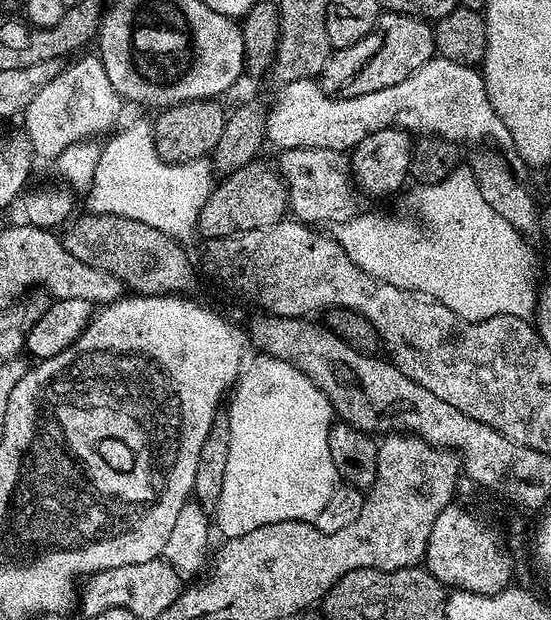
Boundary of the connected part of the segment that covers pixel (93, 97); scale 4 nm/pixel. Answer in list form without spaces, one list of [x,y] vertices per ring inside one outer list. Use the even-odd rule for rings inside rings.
[[[91,54],[91,56],[85,56],[65,69],[61,68],[51,80],[43,84],[41,90],[23,111],[26,130],[24,133],[28,144],[31,146],[32,153],[36,157],[41,156],[48,158],[48,160],[54,160],[69,145],[82,143],[84,140],[95,137],[93,136],[95,134],[114,131],[120,123],[118,120],[121,116],[121,106],[123,107],[122,97],[119,97],[113,90],[108,74],[105,72],[104,64],[98,55]]]

